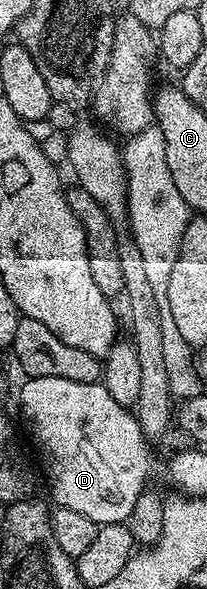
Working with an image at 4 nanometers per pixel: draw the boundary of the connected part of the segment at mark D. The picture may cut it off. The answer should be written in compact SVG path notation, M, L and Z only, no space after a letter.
M45 376L44 378L27 378L24 383L19 390L19 406L23 409L23 418L27 421L27 426L31 429L31 434L35 437L35 442L39 445L44 460L47 461L47 478L51 481L51 494L55 497L56 502L54 505L65 510L81 512L81 516L89 516L89 520L98 522L100 526L114 522L126 523L133 512L133 506L148 489L147 477L151 474L152 447L143 437L141 424L135 419L134 413L128 407L117 404L117 400L113 400L113 396L109 396L102 381L93 384L77 384L77 380L61 380L57 376Z

